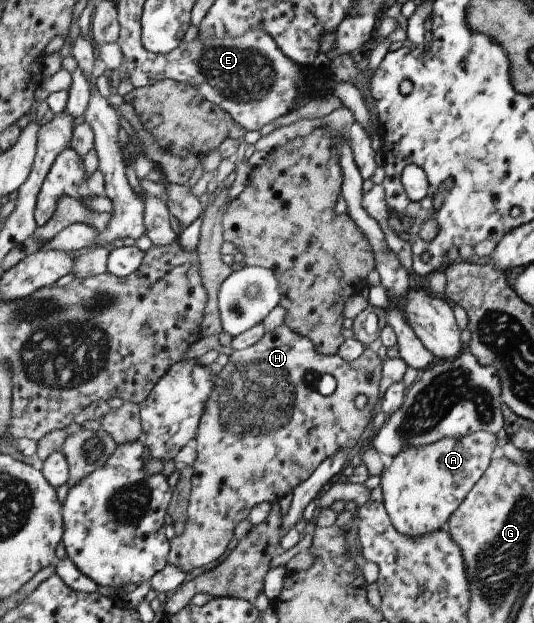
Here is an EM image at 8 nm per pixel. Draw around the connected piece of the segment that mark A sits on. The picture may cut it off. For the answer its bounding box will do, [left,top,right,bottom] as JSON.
[378,432,501,536]

